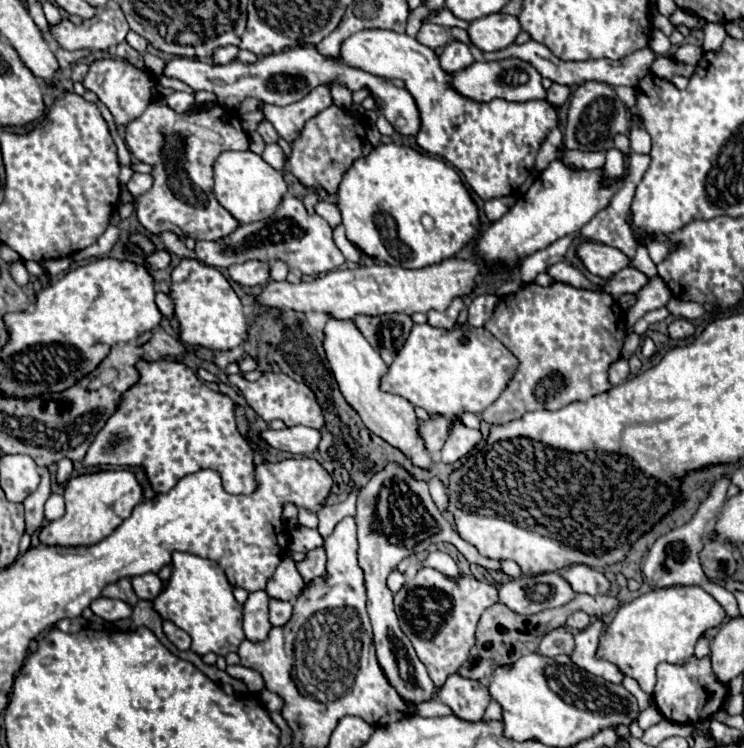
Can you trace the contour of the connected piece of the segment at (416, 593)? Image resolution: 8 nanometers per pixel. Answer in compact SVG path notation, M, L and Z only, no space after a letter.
M420 568L416 576L406 580L406 584L394 596L400 628L412 642L436 686L442 686L446 676L458 672L458 668L468 660L468 652L474 646L478 618L496 602L498 590L494 584L478 580L472 574L460 574L456 578L444 576L434 568Z

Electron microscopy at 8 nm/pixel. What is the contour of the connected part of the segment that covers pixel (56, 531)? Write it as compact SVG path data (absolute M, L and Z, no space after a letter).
M98 470L92 474L74 476L68 482L64 482L64 500L66 500L66 514L60 520L48 522L40 530L40 542L50 546L90 546L100 542L102 538L110 536L116 526L120 526L132 512L136 504L142 502L142 484L138 482L136 474L130 470Z

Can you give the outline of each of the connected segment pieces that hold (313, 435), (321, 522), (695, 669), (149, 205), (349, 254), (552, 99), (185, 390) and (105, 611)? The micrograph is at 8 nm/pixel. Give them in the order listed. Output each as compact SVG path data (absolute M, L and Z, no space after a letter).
M294 426L284 430L262 430L258 440L268 444L270 448L284 450L290 454L310 454L320 444L320 432L306 426Z
M350 494L344 502L340 502L336 506L324 506L318 512L318 532L324 538L328 538L344 516L354 516L354 508L356 508L356 494Z
M706 656L704 660L690 658L686 666L674 666L674 664L658 664L656 666L658 682L654 688L654 702L658 710L670 720L678 724L690 724L690 722L700 722L712 716L722 708L722 702L728 694L728 686L716 680L716 676L710 670L710 658Z
M150 104L142 116L138 116L136 120L126 124L124 140L136 160L152 166L154 184L148 192L144 192L136 198L136 218L150 234L160 236L162 232L170 230L178 238L218 240L238 228L238 220L228 210L224 210L218 204L218 200L212 196L212 164L218 158L218 154L226 152L226 150L242 152L242 150L248 150L248 146L250 146L248 134L240 126L238 116L224 110L224 118L222 118L222 114L218 114L214 108L198 108L198 110L190 108L190 112L178 114L170 106Z
M338 226L334 230L334 242L336 242L336 246L340 248L340 252L344 254L346 260L350 260L354 264L362 264L362 252L344 236L344 226Z
M554 84L554 86L548 90L548 98L546 98L546 100L548 100L550 104L554 104L554 106L560 106L560 104L566 102L568 94L570 94L570 88L568 88L568 86L558 86L558 84Z
M160 360L160 362L138 362L140 370L140 382L130 388L118 410L110 416L106 426L98 432L96 440L86 452L84 466L142 466L146 470L146 476L156 492L168 492L176 486L176 482L192 472L198 472L202 468L212 468L220 472L224 488L230 494L250 494L256 488L254 482L254 462L252 462L252 448L248 446L246 438L238 432L236 426L236 410L234 402L220 394L212 392L204 382L200 382L194 372L178 360Z
M96 598L90 608L96 616L104 618L106 622L116 622L122 618L128 618L132 614L132 608L124 600L112 600L112 598Z

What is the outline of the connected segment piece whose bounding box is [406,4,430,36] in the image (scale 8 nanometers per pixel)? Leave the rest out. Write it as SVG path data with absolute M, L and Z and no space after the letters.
M424 4L418 6L416 10L412 10L410 16L408 16L408 28L406 28L406 34L408 34L408 36L416 36L416 32L418 32L418 28L420 28L422 20L424 20L428 14L430 14L430 10L428 10Z

